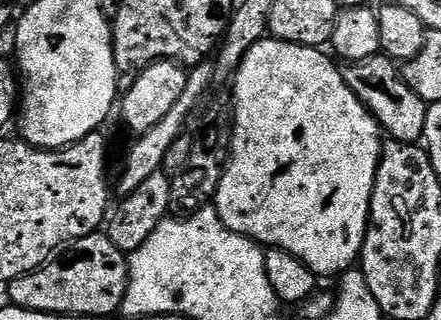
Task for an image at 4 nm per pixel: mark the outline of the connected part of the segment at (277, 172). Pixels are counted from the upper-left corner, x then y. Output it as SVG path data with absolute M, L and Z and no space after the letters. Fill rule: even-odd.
M265 36L262 41L248 49L242 64L236 69L234 75L236 87L233 88L232 94L230 93L230 101L234 107L232 153L228 155L228 165L225 166L224 175L218 184L214 209L218 212L226 229L251 238L261 247L285 250L298 256L302 260L302 264L306 264L318 276L324 276L324 274L340 276L345 270L353 269L354 263L360 257L360 249L368 231L368 213L370 212L376 169L380 163L382 131L374 120L374 116L360 103L358 96L354 96L354 92L350 92L341 67L327 53L325 53L326 55L324 53L323 49L315 46L290 44L271 36Z

